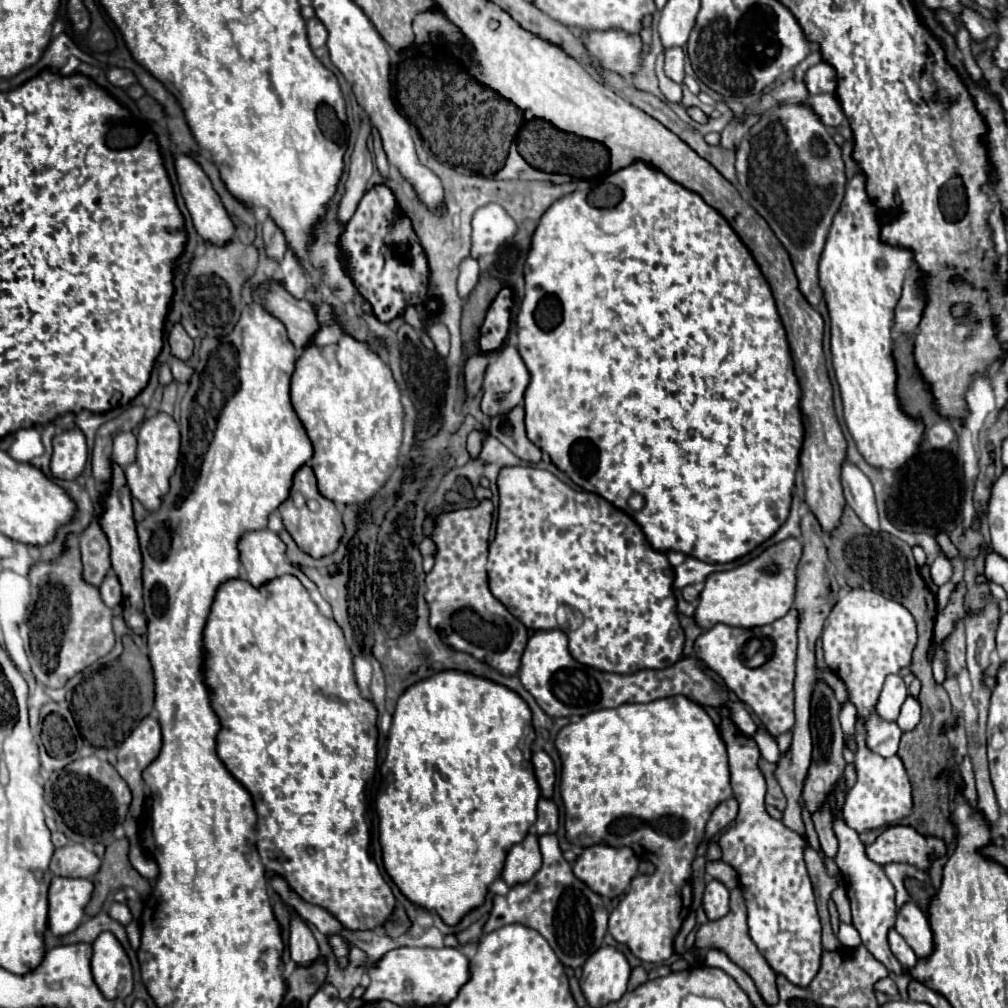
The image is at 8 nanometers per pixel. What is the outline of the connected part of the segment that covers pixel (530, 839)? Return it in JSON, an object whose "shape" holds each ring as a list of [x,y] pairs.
{"shape":[[[527,835],[507,853],[501,877],[507,883],[507,887],[513,887],[519,885],[521,881],[529,881],[529,877],[533,877],[533,873],[537,873],[539,867],[541,867],[541,851],[537,845],[537,837]]]}

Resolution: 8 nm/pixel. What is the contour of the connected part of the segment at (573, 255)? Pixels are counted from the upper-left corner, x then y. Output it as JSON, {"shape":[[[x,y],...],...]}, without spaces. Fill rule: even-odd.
{"shape":[[[635,161],[611,173],[599,185],[577,189],[555,201],[537,225],[525,263],[525,297],[517,315],[517,335],[517,351],[525,357],[523,361],[531,378],[525,391],[527,437],[581,489],[597,493],[615,507],[629,511],[653,549],[663,553],[681,551],[709,563],[729,563],[767,541],[785,523],[805,435],[799,405],[801,389],[793,373],[785,329],[763,273],[731,225],[697,193],[671,181],[645,161]],[[633,493],[645,499],[641,511],[631,511],[627,505]]]}

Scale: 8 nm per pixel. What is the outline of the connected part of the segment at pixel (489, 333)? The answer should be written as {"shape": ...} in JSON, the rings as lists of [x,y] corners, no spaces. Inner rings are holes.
{"shape":[[[505,287],[499,291],[491,310],[487,311],[487,321],[479,341],[483,351],[493,351],[503,345],[511,321],[511,305],[513,305],[513,293]]]}

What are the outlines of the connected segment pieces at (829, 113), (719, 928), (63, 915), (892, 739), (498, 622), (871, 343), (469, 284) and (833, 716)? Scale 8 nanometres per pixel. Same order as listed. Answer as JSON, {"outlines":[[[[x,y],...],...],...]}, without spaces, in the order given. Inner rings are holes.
{"outlines":[[[[815,95],[809,97],[809,101],[805,101],[805,105],[809,105],[809,109],[813,109],[813,113],[817,113],[817,117],[821,117],[821,123],[825,127],[837,127],[839,123],[845,121],[845,115],[841,111],[841,105],[837,101],[835,95]]],[[[733,889],[731,891],[731,911],[725,917],[721,917],[717,921],[707,921],[705,925],[701,925],[697,929],[695,947],[697,949],[719,949],[719,951],[727,953],[727,957],[735,965],[739,965],[753,979],[753,983],[755,983],[761,999],[765,1001],[765,1005],[775,1005],[779,1001],[777,985],[775,985],[777,973],[769,967],[769,963],[765,961],[765,957],[755,947],[753,939],[749,937],[749,929],[747,929],[747,909],[745,909],[745,901],[743,901],[743,895],[741,895],[739,889]]],[[[65,877],[51,879],[47,927],[53,935],[61,937],[79,927],[91,891],[93,883],[89,879],[65,879]]],[[[851,589],[833,607],[821,641],[827,667],[845,683],[847,701],[857,707],[857,719],[863,721],[867,731],[867,747],[881,757],[893,757],[897,753],[901,729],[897,723],[881,721],[875,705],[885,677],[889,673],[899,673],[911,663],[911,653],[917,641],[911,613],[901,603],[889,601],[875,591]]],[[[481,501],[475,509],[443,513],[437,519],[433,541],[437,543],[435,567],[427,575],[425,599],[431,609],[431,627],[445,635],[445,641],[459,651],[487,661],[501,675],[515,675],[527,645],[527,629],[503,603],[499,603],[487,583],[487,539],[491,529],[493,503]]],[[[857,173],[833,217],[819,261],[819,281],[831,319],[831,355],[843,397],[845,423],[857,449],[873,467],[899,469],[919,447],[923,423],[907,417],[895,395],[895,361],[891,357],[893,309],[901,297],[905,273],[913,265],[911,251],[879,241],[879,213],[865,193],[865,177]]],[[[467,257],[461,263],[461,273],[459,273],[459,281],[457,281],[457,291],[461,293],[461,299],[465,301],[467,295],[473,291],[473,287],[477,285],[479,279],[479,265],[475,259]]],[[[819,683],[813,691],[813,699],[811,699],[811,735],[813,735],[813,759],[811,759],[811,767],[809,773],[805,777],[805,785],[803,785],[803,801],[807,805],[809,811],[819,809],[819,805],[829,799],[833,801],[833,785],[837,781],[841,781],[841,789],[845,787],[843,783],[843,769],[845,769],[845,757],[843,757],[843,731],[841,731],[841,723],[839,723],[839,711],[841,705],[835,699],[833,691],[825,685]]]]}

